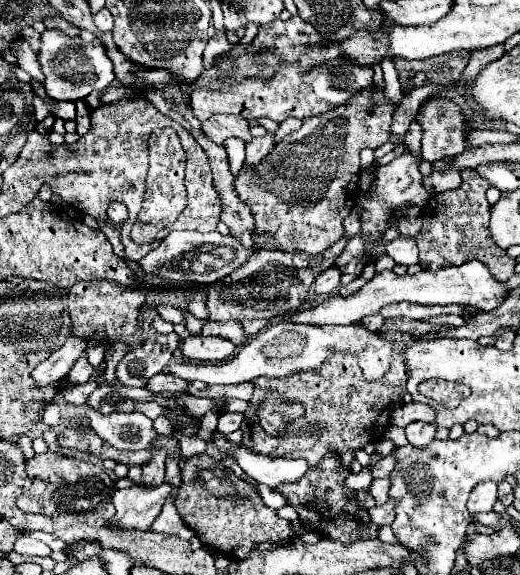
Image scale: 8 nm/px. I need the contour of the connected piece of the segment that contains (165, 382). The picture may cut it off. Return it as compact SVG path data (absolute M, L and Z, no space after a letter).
M160 373L160 375L152 377L146 387L148 389L170 389L170 391L180 391L182 393L188 387L188 381L172 377L170 373Z

